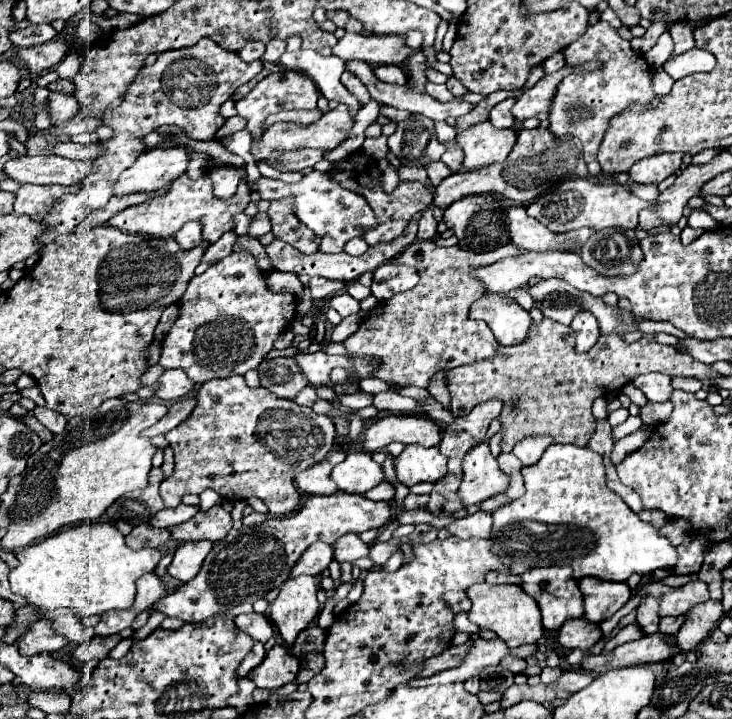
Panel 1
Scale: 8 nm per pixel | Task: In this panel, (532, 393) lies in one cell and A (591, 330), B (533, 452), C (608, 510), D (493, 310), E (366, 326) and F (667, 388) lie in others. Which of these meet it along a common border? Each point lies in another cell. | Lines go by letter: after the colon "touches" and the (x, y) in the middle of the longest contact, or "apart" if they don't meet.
A: touches (574, 342)
B: touches (533, 436)
C: touches (571, 444)
D: touches (521, 341)
E: touches (475, 361)
F: touches (653, 372)

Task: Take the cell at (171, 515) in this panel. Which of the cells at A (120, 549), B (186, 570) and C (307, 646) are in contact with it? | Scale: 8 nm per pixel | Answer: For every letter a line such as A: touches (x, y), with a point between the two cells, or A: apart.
A: apart
B: apart
C: apart

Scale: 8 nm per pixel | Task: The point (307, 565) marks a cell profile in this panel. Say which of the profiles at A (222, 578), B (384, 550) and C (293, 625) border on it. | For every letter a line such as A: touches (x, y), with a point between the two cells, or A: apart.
A: touches (306, 549)
B: apart
C: touches (305, 574)

